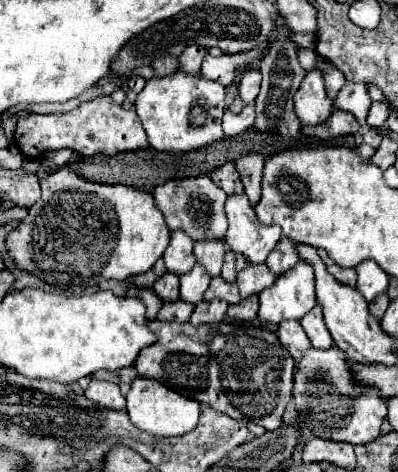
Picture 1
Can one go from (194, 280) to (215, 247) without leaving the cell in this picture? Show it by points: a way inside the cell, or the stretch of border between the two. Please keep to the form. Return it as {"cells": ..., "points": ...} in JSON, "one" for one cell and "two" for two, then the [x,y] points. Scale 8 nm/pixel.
{"cells":"two","points":[[196,263],[204,265],[205,269],[209,272],[209,275],[212,278]]}

